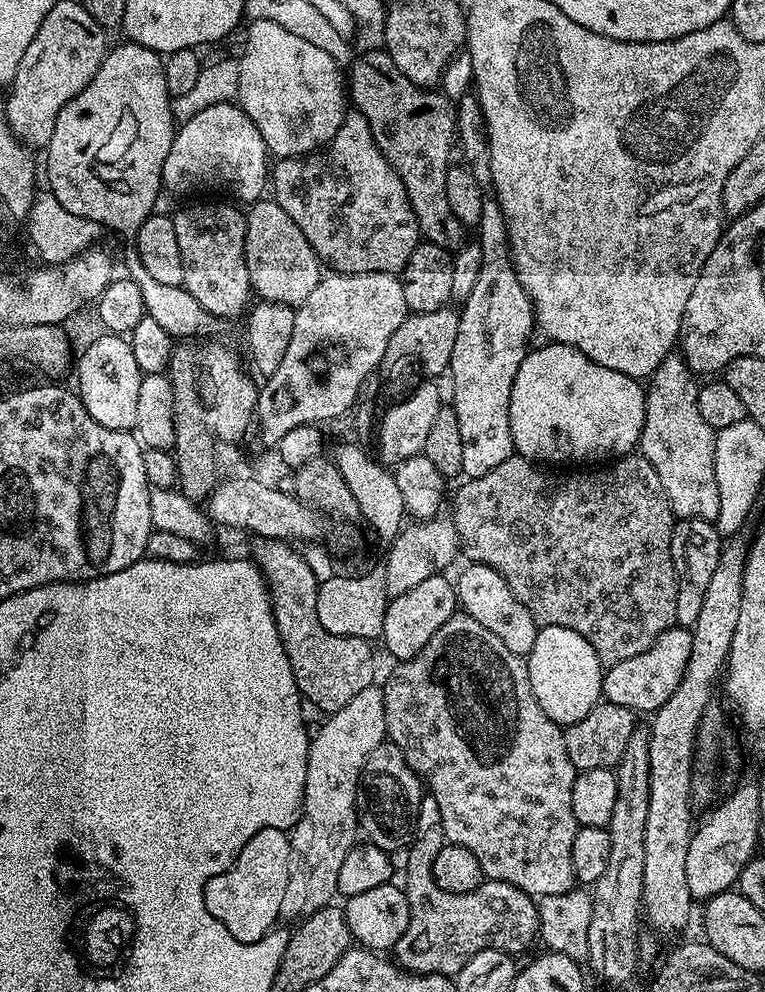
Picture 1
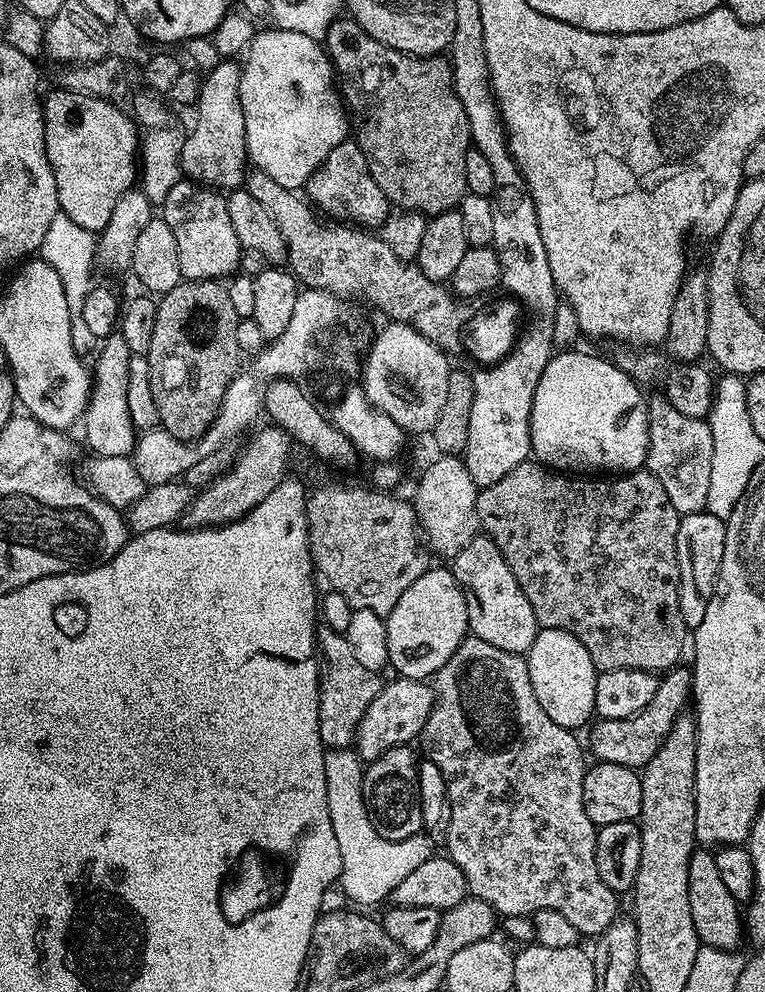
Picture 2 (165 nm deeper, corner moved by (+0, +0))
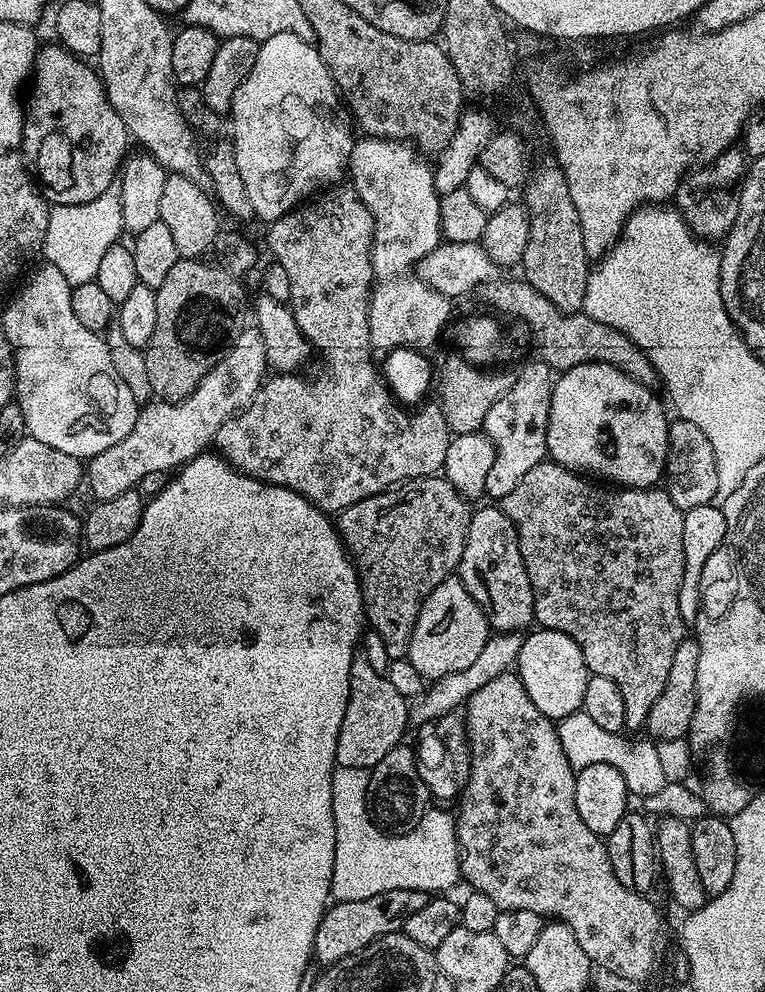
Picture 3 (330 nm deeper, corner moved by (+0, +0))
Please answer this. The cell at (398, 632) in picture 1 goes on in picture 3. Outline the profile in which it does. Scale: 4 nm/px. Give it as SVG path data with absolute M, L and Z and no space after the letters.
M453 574L447 576L438 586L434 586L426 602L422 602L422 610L418 610L418 622L414 622L414 630L410 634L406 658L425 681L441 680L446 674L454 674L474 666L489 635L486 614L482 614L478 602L470 598L459 575Z

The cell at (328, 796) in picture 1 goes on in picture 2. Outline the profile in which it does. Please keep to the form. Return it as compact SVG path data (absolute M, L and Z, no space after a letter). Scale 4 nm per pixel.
M396 679L385 683L380 689L378 698L370 702L366 714L362 714L360 728L356 731L355 751L360 753L361 760L376 760L386 750L411 745L412 739L419 737L424 731L426 722L432 713L434 688L423 680Z

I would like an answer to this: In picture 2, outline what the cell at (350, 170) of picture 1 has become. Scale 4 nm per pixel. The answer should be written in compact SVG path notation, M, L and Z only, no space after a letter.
M352 138L334 146L334 150L330 150L328 157L314 170L306 185L306 196L321 213L333 212L336 215L333 217L343 218L358 226L383 225L390 215L386 194L382 194L378 182L374 182L360 145Z

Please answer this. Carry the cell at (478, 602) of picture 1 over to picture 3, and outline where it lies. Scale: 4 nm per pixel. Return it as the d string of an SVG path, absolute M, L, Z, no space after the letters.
M477 507L473 511L458 575L470 598L474 598L482 614L486 614L489 629L493 633L523 633L533 627L536 619L534 590L526 574L526 562L522 562L522 550L518 546L518 530L514 530L514 522L510 522L503 507L492 507L496 508Z

